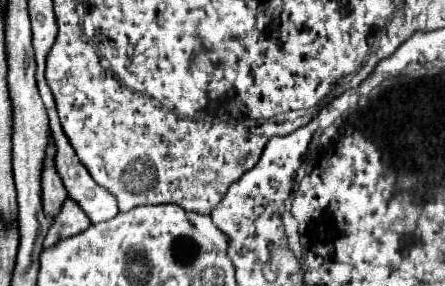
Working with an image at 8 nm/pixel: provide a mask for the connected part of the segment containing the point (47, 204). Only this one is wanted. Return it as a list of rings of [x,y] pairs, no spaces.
[[[53,141],[49,143],[49,161],[45,161],[45,177],[43,177],[43,207],[45,215],[51,219],[59,215],[63,203],[67,199],[65,187],[61,185],[61,179],[57,177],[57,171],[53,171]]]

